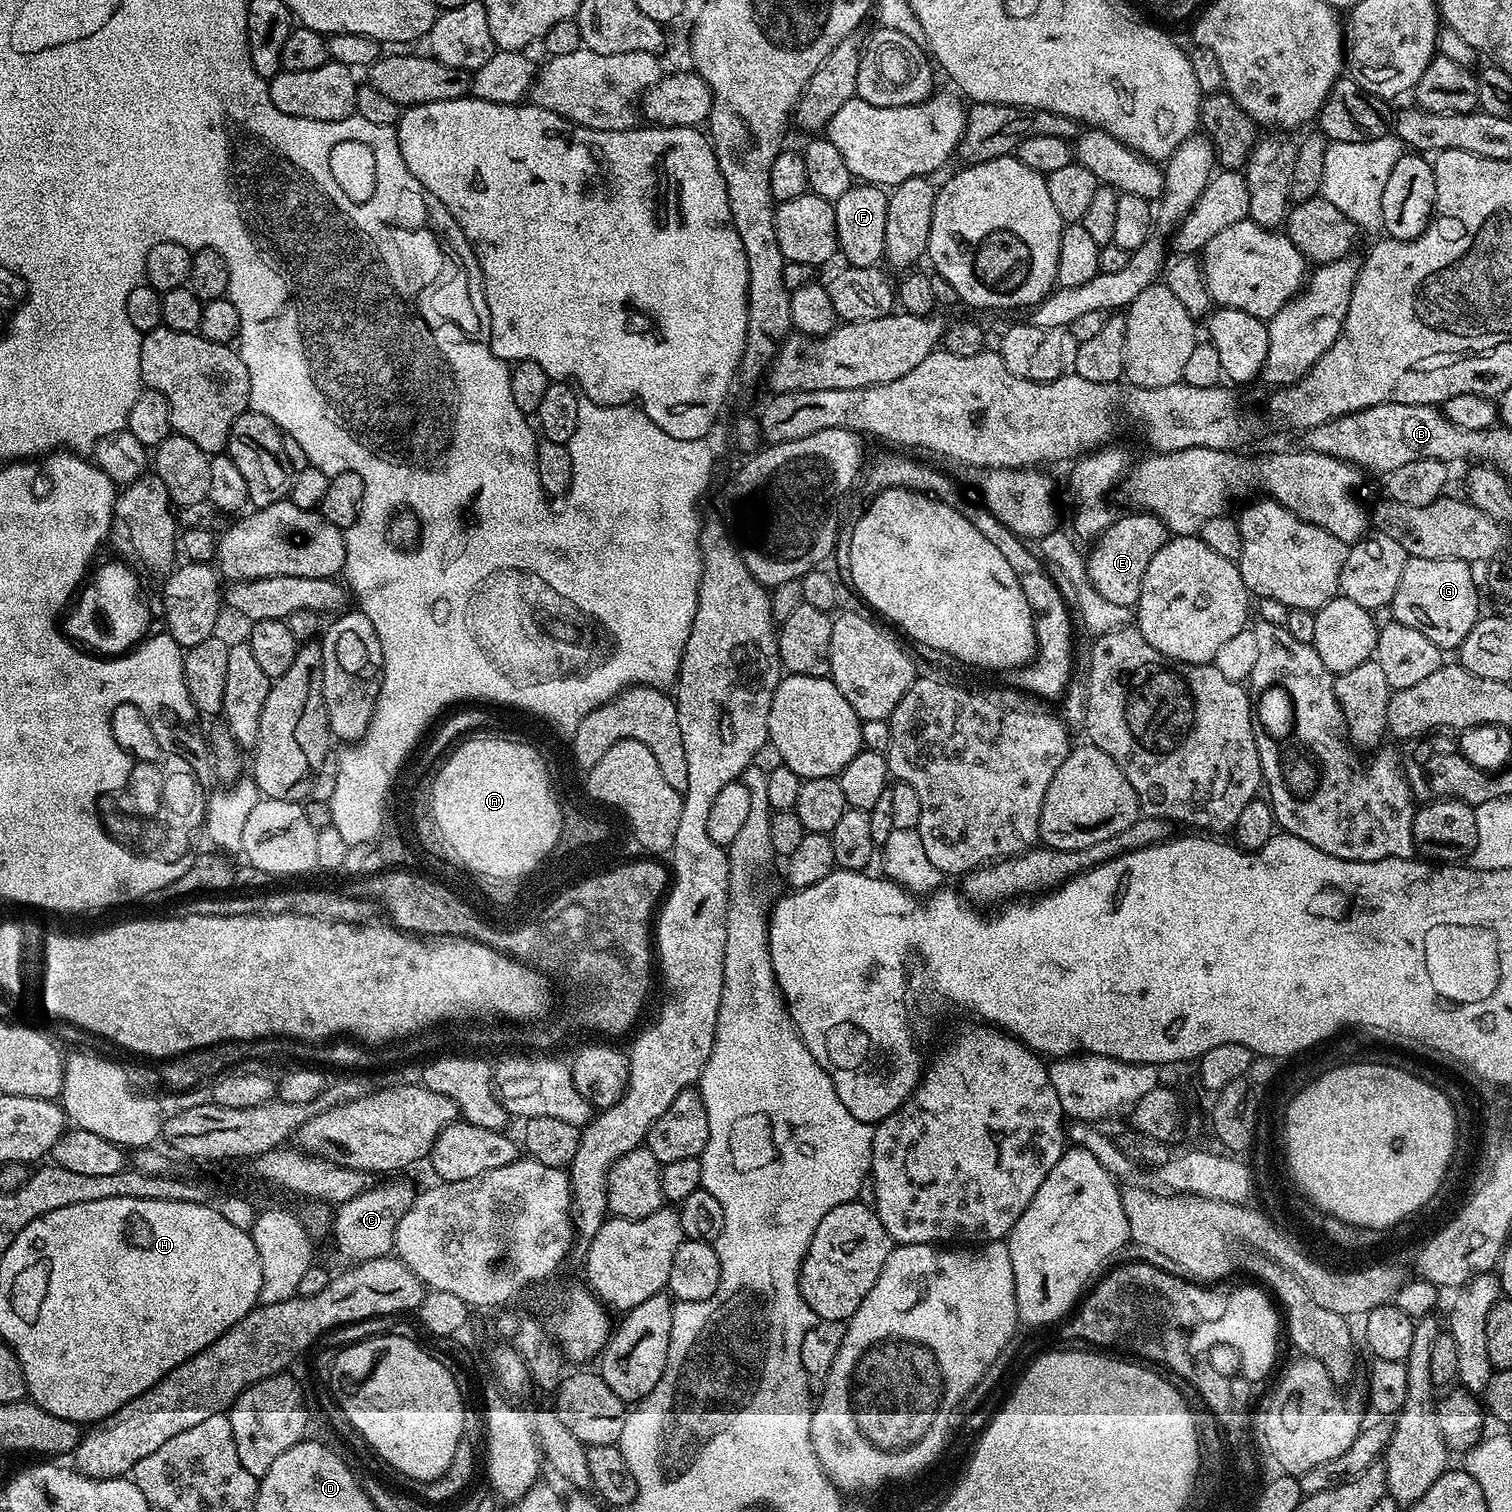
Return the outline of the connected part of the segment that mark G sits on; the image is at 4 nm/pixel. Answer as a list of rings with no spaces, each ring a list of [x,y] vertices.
[[[1408,557],[1406,570],[1402,570],[1402,579],[1398,582],[1398,590],[1394,590],[1391,603],[1394,620],[1402,622],[1402,626],[1422,630],[1422,634],[1426,634],[1426,638],[1442,650],[1459,649],[1466,634],[1474,630],[1482,615],[1472,568],[1473,565],[1467,560]]]

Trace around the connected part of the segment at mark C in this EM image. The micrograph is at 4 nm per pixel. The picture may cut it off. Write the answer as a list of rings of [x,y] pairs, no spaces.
[[[406,1181],[397,1184],[384,1184],[381,1188],[369,1186],[358,1198],[350,1198],[345,1204],[335,1209],[336,1217],[331,1217],[332,1236],[336,1239],[336,1252],[344,1262],[373,1260],[379,1256],[387,1256],[393,1251],[392,1238],[396,1233],[402,1214],[412,1205],[414,1191]]]

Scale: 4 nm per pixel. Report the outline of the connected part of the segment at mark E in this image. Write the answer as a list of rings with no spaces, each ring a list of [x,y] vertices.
[[[1153,512],[1131,513],[1133,516],[1120,515],[1113,519],[1112,525],[1102,535],[1097,536],[1091,545],[1092,553],[1087,553],[1086,565],[1088,580],[1110,602],[1118,606],[1132,608],[1142,594],[1142,578],[1146,578],[1146,566],[1150,566],[1150,558],[1162,550],[1164,543],[1170,539],[1170,533]]]

